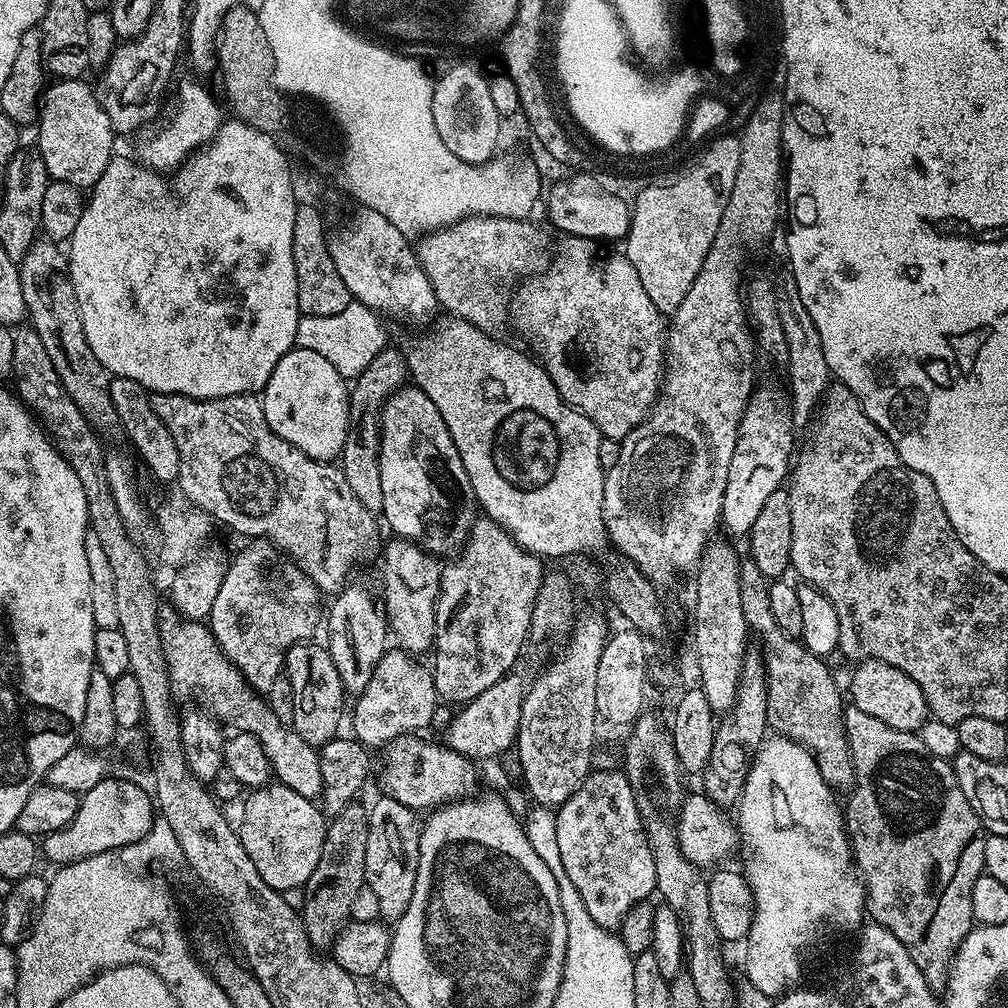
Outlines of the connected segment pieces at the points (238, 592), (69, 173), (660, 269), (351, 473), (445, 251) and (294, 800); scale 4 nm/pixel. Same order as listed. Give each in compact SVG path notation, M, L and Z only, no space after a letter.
M256 538L249 548L244 548L236 557L231 557L226 578L222 578L222 587L218 589L218 598L214 598L214 606L210 617L210 627L224 657L244 675L244 683L249 684L253 692L266 694L270 686L286 668L288 651L295 644L313 639L312 631L316 623L321 623L320 592L317 581L311 580L306 572L300 571L295 564L284 562L273 576L264 576L272 564L274 548L269 541Z
M57 79L56 84L49 83L38 109L38 125L40 124L40 145L38 151L42 162L46 162L46 170L52 180L70 182L70 186L81 190L91 189L92 185L102 178L102 170L106 170L112 161L114 149L112 139L114 133L110 126L110 118L106 118L106 110L102 110L100 97L83 79Z
M735 135L720 136L719 144L712 151L700 153L698 167L681 180L675 187L659 188L650 184L641 187L637 194L636 205L633 206L632 224L626 237L626 255L628 261L638 270L638 279L646 294L650 294L650 302L662 314L671 314L682 306L682 300L694 286L694 280L710 254L710 246L718 234L718 226L722 222L722 214L726 214L726 202L730 202L730 190L734 190L734 178L738 178L738 162L740 161L740 142Z
M385 346L359 376L351 381L348 393L348 437L338 457L338 467L350 490L354 490L354 498L358 498L358 502L362 502L362 506L373 514L384 511L380 469L380 413L384 411L384 403L409 383L407 371L396 372L396 368L403 369L405 364L406 356L403 351Z
M467 216L456 224L419 237L415 245L416 257L420 260L422 270L426 270L426 278L430 278L437 305L443 311L445 308L449 317L470 322L489 334L499 333L498 330L503 326L504 318L507 319L510 308L508 288L529 278L539 277L549 267L554 256L554 244L548 241L547 234L538 225L532 223L531 219Z
M279 782L253 788L247 796L243 801L244 817L238 823L238 831L242 846L246 846L246 854L250 854L250 862L254 862L258 874L262 874L262 882L281 894L288 893L291 888L303 889L322 855L328 833L325 813L316 800L302 798L302 794Z

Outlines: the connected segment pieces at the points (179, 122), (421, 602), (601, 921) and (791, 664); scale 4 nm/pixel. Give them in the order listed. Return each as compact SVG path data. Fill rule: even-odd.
M184 80L176 92L176 109L165 128L160 128L140 148L139 163L145 168L154 168L157 172L167 173L175 170L199 148L209 144L218 134L220 125L226 116L220 113L221 101L211 96L196 80Z
M393 537L392 539L389 539L389 543L387 544L385 550L384 550L384 564L382 566L382 578L384 580L384 600L382 596L382 604L384 607L384 613L385 617L387 619L387 622L389 624L389 631L391 634L391 637L393 638L393 641L395 642L395 645L407 652L409 655L412 656L419 656L418 654L426 651L428 651L435 645L435 636L436 636L436 600L437 600L437 594L440 593L440 573L442 571L441 565L439 564L439 561L432 556L431 553L425 552L423 548L421 548L420 545L417 543L414 543L413 541L403 540L400 537Z
M612 768L589 772L582 786L570 794L568 801L560 805L555 815L562 863L567 877L574 882L578 893L582 894L582 902L586 902L586 910L590 910L590 918L594 918L594 922L603 928L619 929L628 911L636 904L645 903L649 899L648 895L656 892L654 854L648 844L648 833L638 814L634 790L627 776L623 771L616 769L615 772Z
M745 559L741 563L742 614L746 614L751 635L760 639L758 651L764 661L766 674L768 727L773 733L803 746L815 758L822 778L833 792L851 793L856 787L856 767L844 725L846 700L840 697L840 688L831 670L824 665L827 663L813 655L797 637L786 634L778 622L774 622L774 614L770 610L769 583L752 559Z

